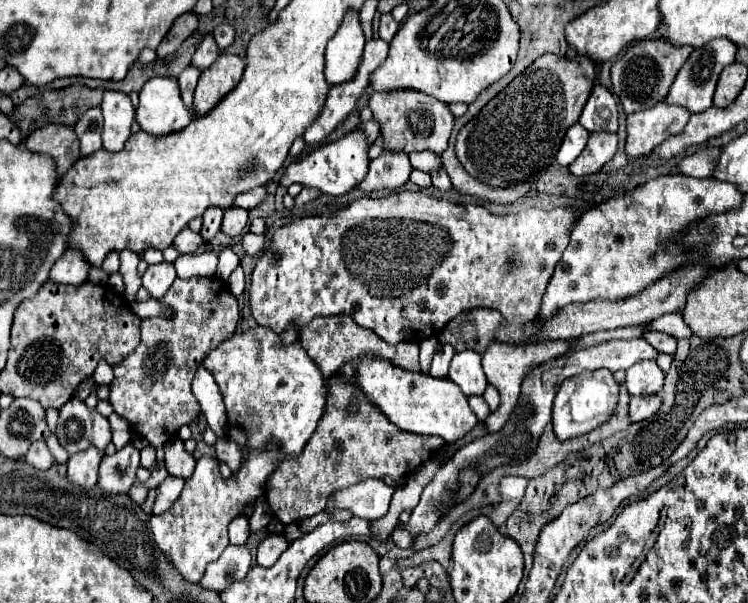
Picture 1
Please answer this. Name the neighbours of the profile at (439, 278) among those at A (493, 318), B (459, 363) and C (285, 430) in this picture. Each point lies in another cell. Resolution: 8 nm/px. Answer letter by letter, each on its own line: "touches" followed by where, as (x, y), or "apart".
A: touches (467, 309)
B: apart
C: touches (269, 328)

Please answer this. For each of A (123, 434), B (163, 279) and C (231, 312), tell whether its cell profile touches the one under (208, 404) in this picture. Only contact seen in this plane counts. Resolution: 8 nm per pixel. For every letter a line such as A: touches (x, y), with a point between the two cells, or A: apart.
A: apart
B: apart
C: touches (193, 391)

